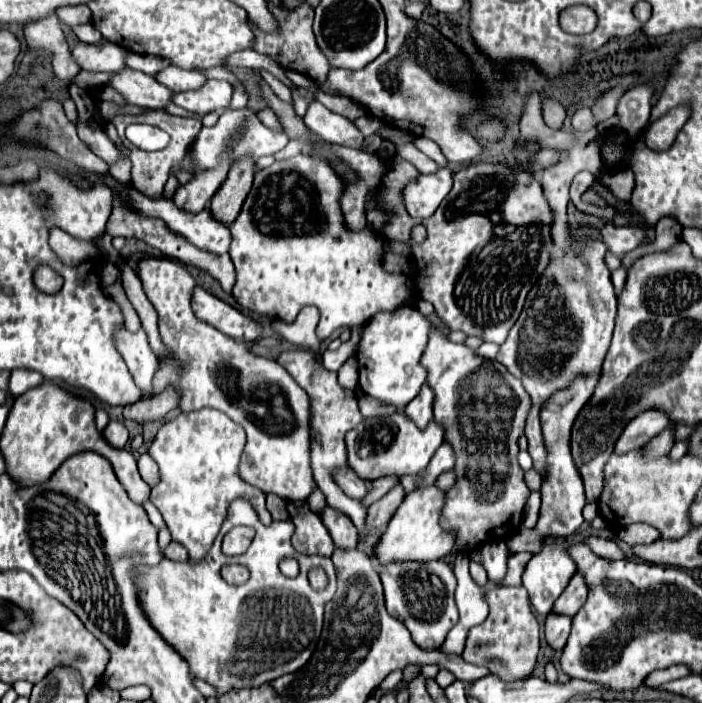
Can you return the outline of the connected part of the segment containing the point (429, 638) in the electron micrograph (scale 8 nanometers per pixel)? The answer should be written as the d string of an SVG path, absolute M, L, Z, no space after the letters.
M394 562L380 568L380 580L384 586L386 610L390 616L398 618L412 634L420 648L434 650L440 648L450 628L458 622L458 610L454 604L456 578L452 568L442 562Z

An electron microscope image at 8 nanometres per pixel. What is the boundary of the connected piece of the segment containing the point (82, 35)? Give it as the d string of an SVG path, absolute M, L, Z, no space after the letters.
M92 23L78 25L72 28L72 32L82 42L93 44L102 38L101 33L92 26Z

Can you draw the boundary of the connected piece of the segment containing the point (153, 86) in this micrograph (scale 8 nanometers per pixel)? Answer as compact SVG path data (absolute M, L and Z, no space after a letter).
M124 68L114 78L110 78L110 86L114 86L130 104L152 110L164 110L168 104L172 104L176 94L174 90L162 86L156 78L132 68Z

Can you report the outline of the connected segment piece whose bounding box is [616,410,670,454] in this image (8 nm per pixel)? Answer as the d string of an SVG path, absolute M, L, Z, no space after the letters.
M644 410L642 414L638 414L626 424L624 432L616 442L616 452L624 454L628 450L644 446L648 440L658 436L668 424L670 424L670 418L666 418L662 410Z

